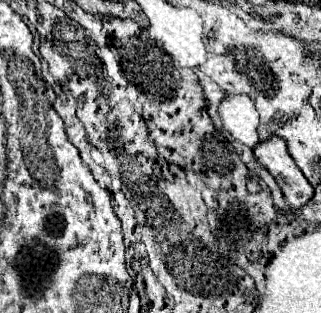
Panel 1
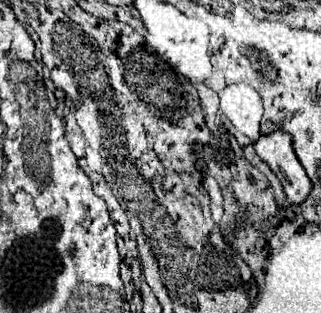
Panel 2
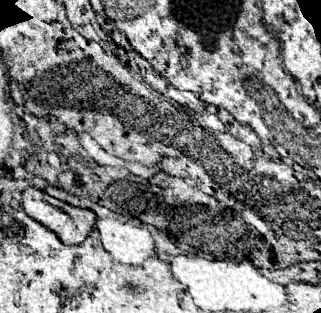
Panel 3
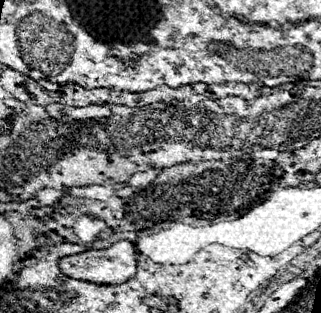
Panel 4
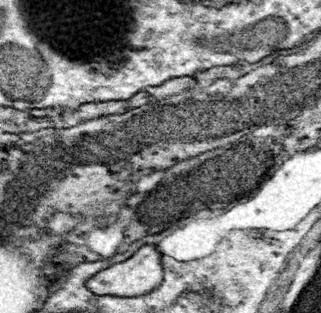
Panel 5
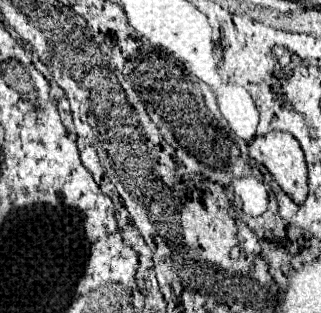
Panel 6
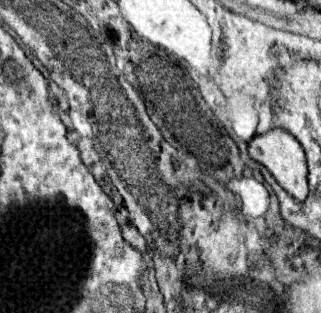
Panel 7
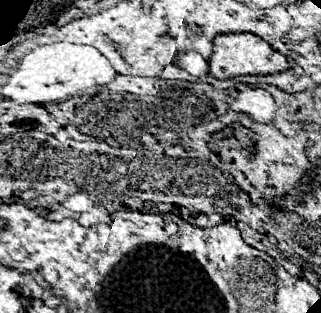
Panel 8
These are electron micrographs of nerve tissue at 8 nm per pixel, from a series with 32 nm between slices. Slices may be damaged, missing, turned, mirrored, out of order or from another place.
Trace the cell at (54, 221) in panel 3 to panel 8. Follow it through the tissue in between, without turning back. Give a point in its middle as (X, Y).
(243, 54)

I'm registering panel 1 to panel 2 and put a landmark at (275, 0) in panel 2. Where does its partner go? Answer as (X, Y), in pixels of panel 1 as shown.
(267, 6)

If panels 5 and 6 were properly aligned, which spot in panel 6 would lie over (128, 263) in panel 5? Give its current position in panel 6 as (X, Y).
(271, 168)

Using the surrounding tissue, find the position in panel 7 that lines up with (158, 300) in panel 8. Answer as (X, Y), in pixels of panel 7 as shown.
(40, 250)

